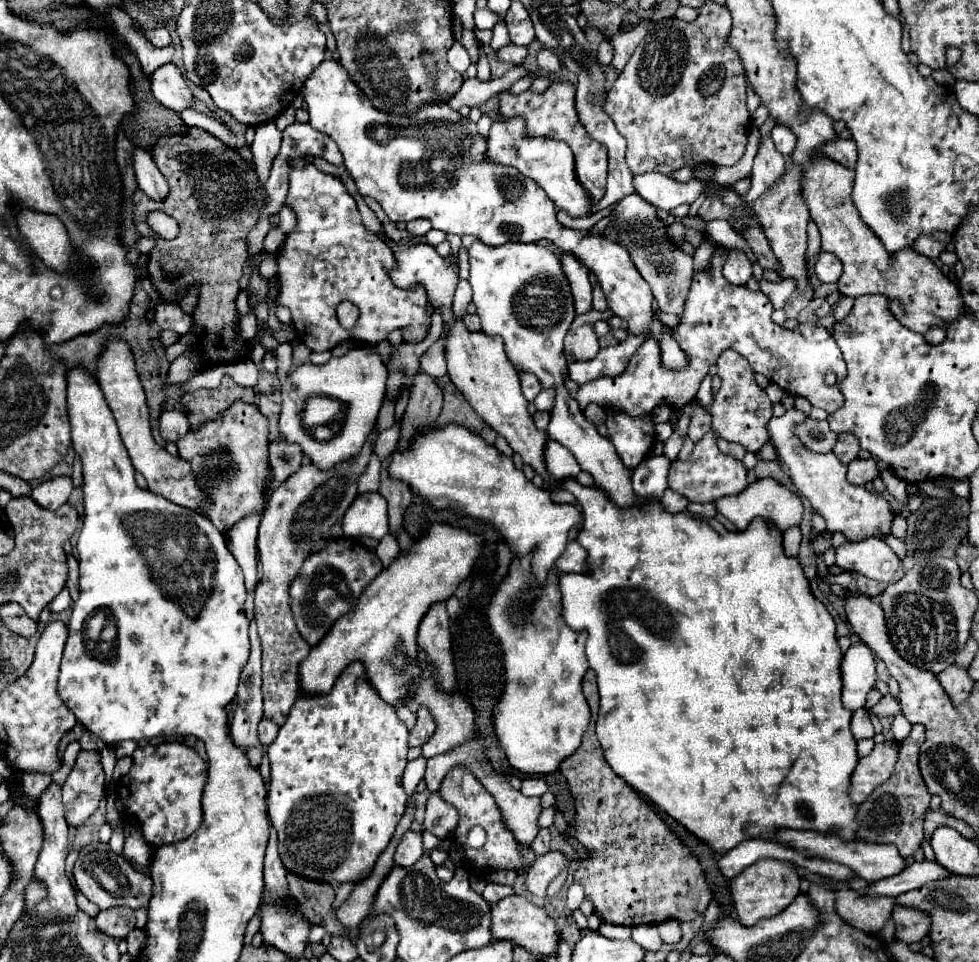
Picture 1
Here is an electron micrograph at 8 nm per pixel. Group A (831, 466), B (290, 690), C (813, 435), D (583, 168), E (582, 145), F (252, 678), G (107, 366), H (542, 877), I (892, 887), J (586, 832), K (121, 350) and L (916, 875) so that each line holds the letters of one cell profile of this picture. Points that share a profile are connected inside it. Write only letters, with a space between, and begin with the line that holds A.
A
B
C
D E
F
G K
H
I L
J

